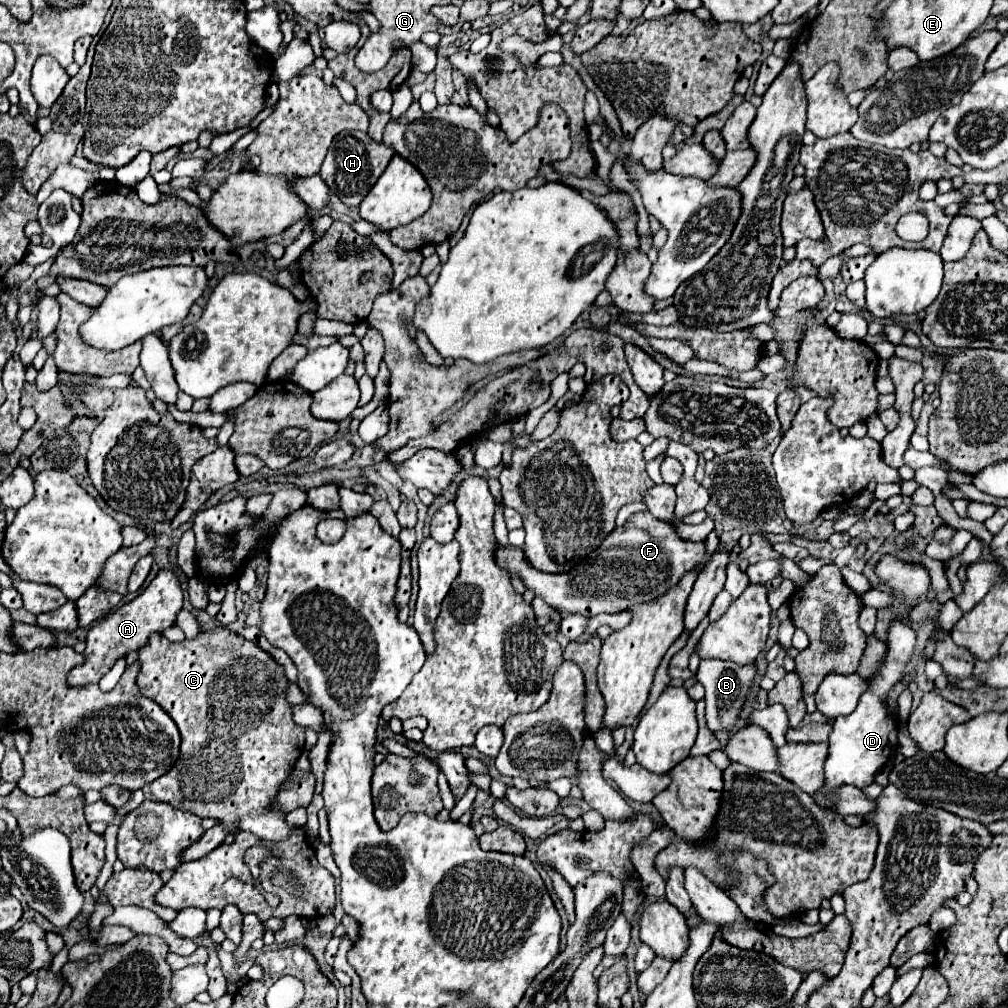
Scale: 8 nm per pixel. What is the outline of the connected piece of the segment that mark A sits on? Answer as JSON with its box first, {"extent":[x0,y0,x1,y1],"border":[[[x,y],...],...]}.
{"extent":[68,569,182,687],"border":[[[170,569],[158,571],[152,583],[132,601],[122,605],[120,609],[106,615],[102,621],[96,621],[86,637],[84,649],[84,663],[68,673],[68,685],[80,687],[88,683],[98,683],[102,675],[106,675],[114,663],[126,657],[132,651],[142,649],[148,643],[148,637],[154,633],[164,633],[168,627],[176,625],[178,611],[182,609],[182,589],[176,579],[176,573]]]}

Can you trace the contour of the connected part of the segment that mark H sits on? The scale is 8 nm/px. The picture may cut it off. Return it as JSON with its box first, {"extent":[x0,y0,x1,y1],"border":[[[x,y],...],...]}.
{"extent":[318,131,394,207],"border":[[[342,131],[340,135],[334,137],[332,147],[328,149],[328,155],[318,175],[330,187],[330,191],[342,199],[342,203],[350,207],[358,207],[362,199],[368,195],[368,191],[374,187],[378,177],[388,167],[392,155],[394,155],[392,147],[384,143],[376,143],[364,131]]]}

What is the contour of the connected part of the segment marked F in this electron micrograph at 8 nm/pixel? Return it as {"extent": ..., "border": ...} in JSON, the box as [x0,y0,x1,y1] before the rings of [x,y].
{"extent":[494,513,704,617],"border":[[[636,513],[604,539],[604,553],[582,561],[568,573],[534,571],[534,567],[526,563],[522,549],[512,545],[498,545],[494,557],[510,577],[516,575],[522,579],[524,585],[550,607],[556,607],[562,613],[594,617],[598,613],[620,613],[630,605],[650,601],[666,593],[668,587],[676,585],[686,571],[702,563],[704,543],[684,541],[676,535],[672,523],[654,519],[650,513]]]}

